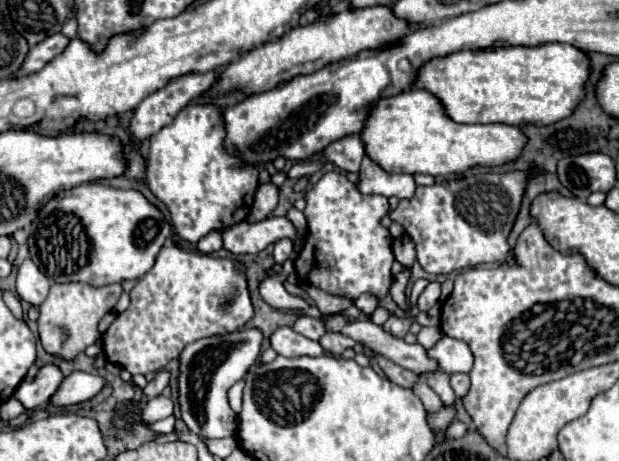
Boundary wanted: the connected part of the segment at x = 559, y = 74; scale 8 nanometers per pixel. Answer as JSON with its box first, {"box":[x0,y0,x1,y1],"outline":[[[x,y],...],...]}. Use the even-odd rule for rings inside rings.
{"box":[414,44,590,126],"outline":[[[542,44],[536,48],[508,46],[508,48],[486,48],[486,50],[462,50],[454,56],[430,60],[422,66],[422,72],[414,88],[426,88],[440,98],[452,120],[462,124],[512,124],[512,126],[548,126],[574,114],[578,104],[586,98],[584,86],[590,78],[590,58],[586,52],[570,44]]]}

